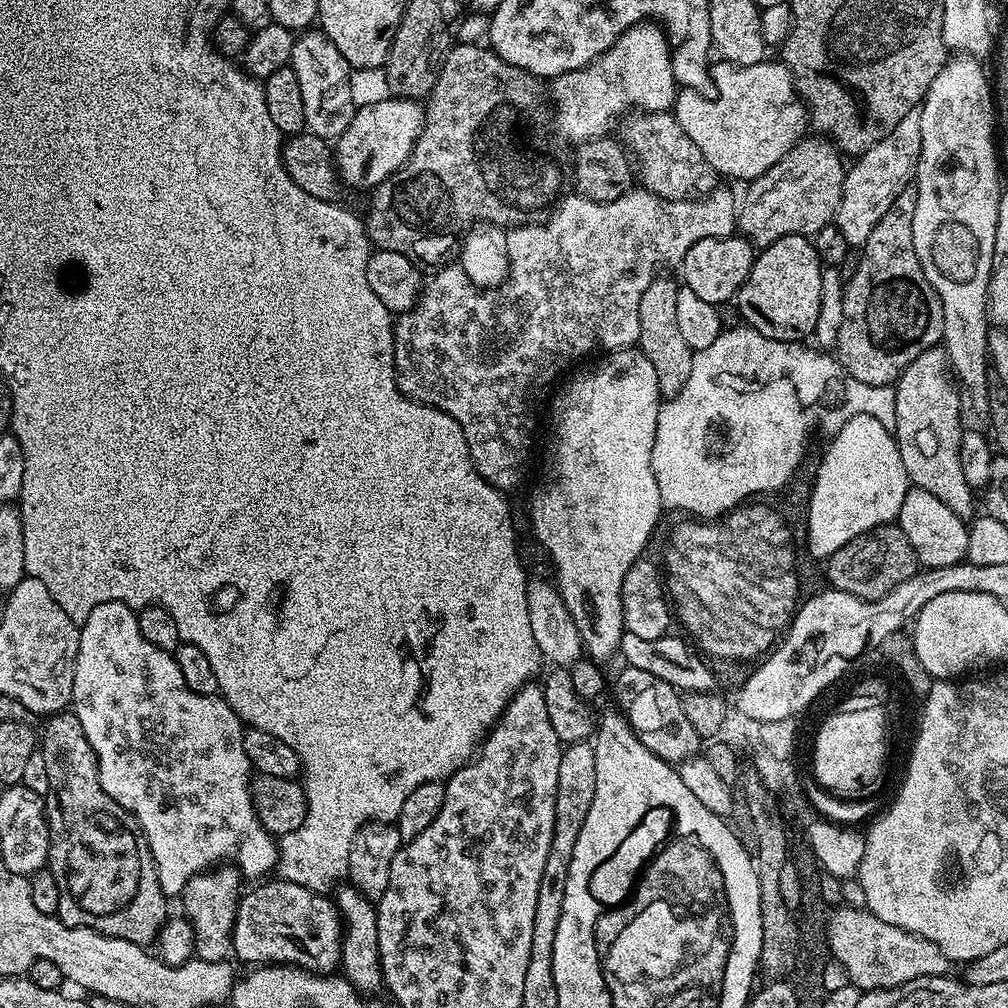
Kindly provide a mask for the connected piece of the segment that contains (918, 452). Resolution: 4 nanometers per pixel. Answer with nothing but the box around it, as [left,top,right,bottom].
[894,346,978,522]

